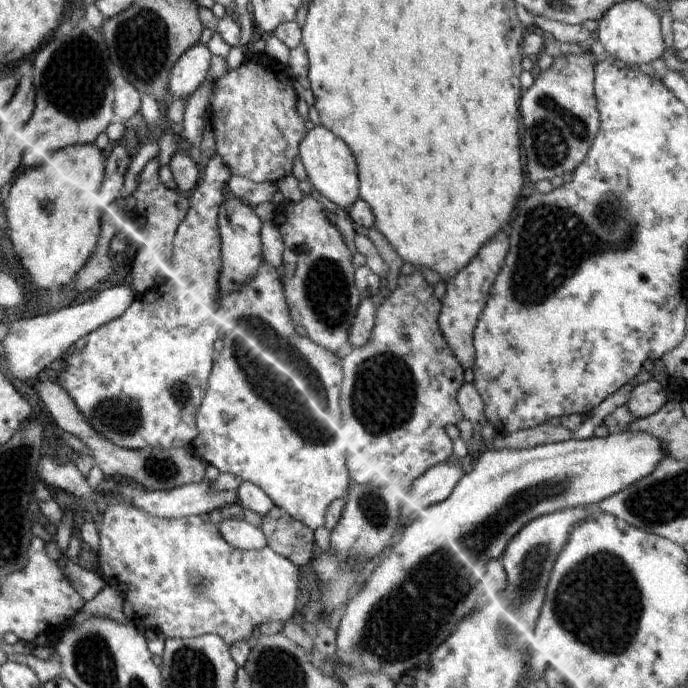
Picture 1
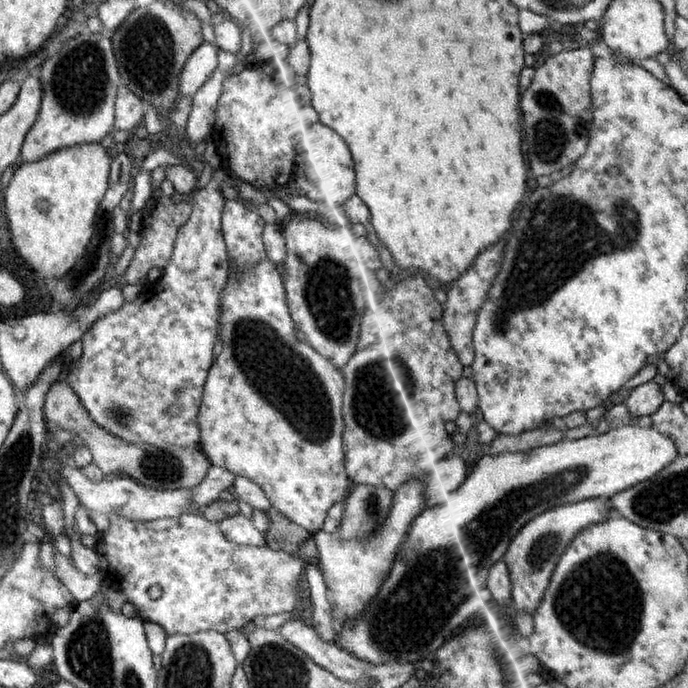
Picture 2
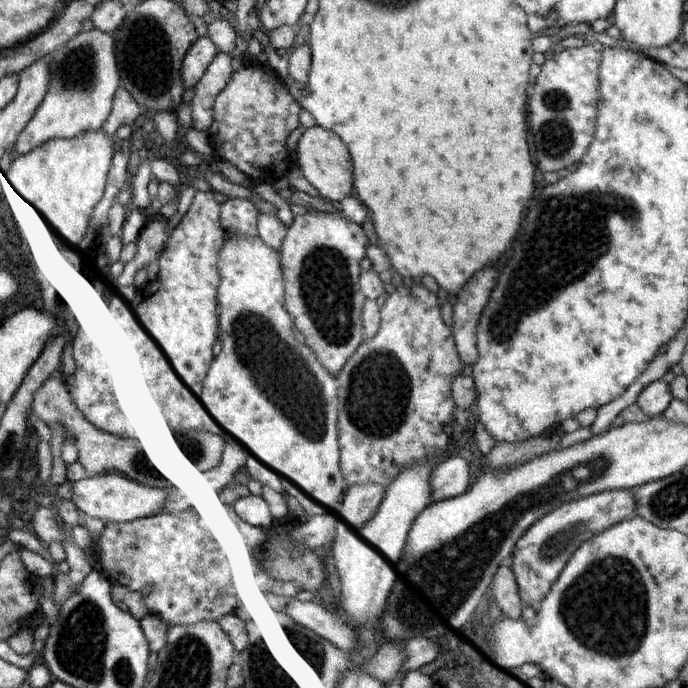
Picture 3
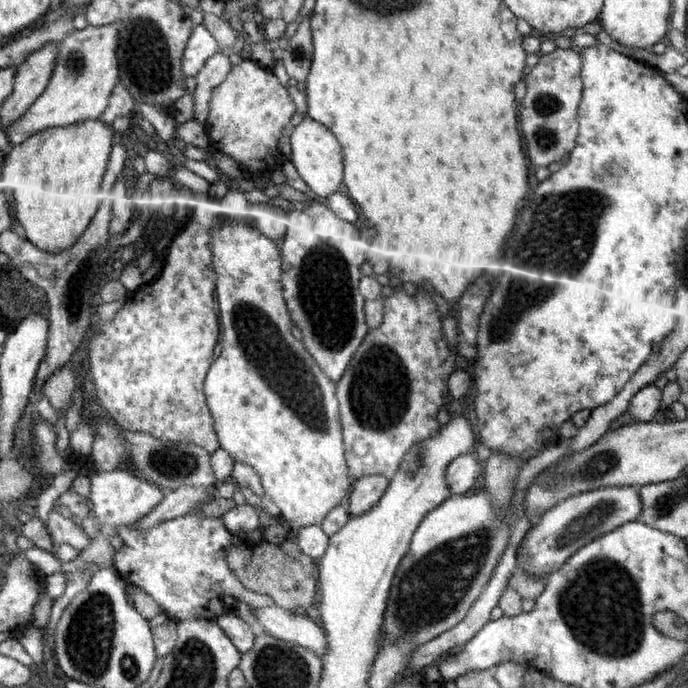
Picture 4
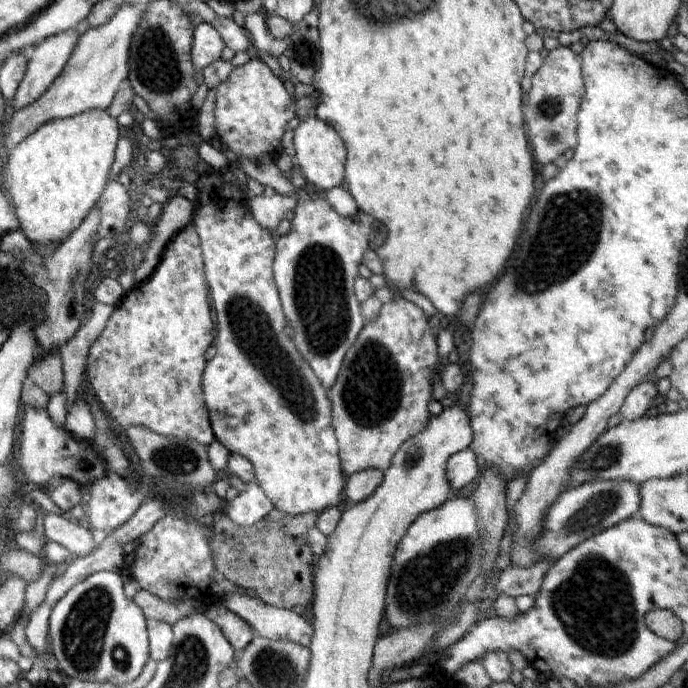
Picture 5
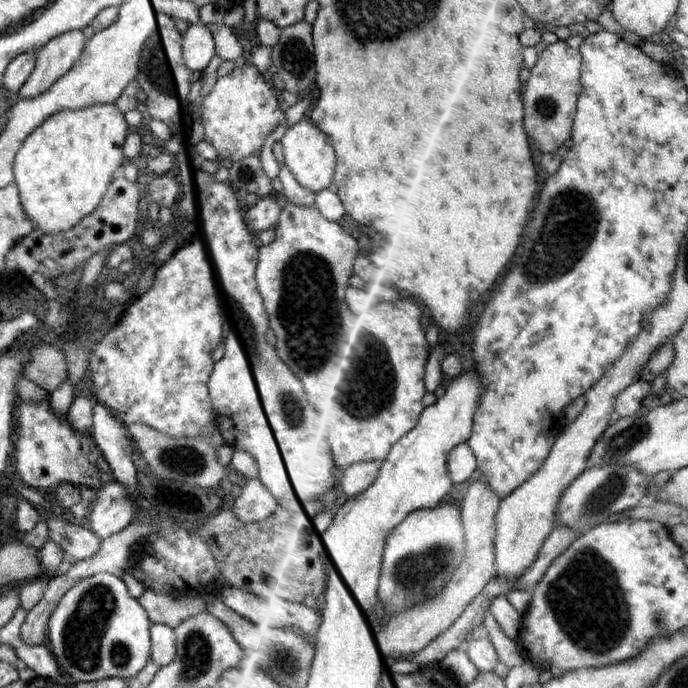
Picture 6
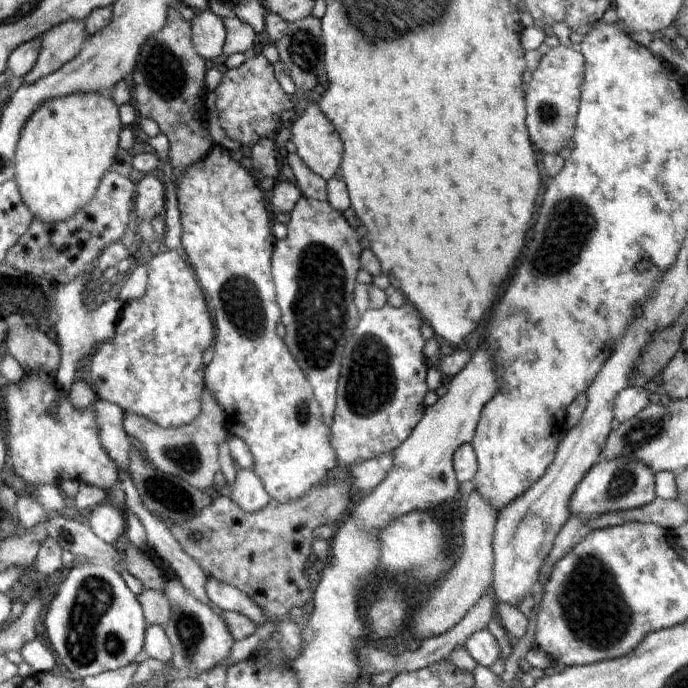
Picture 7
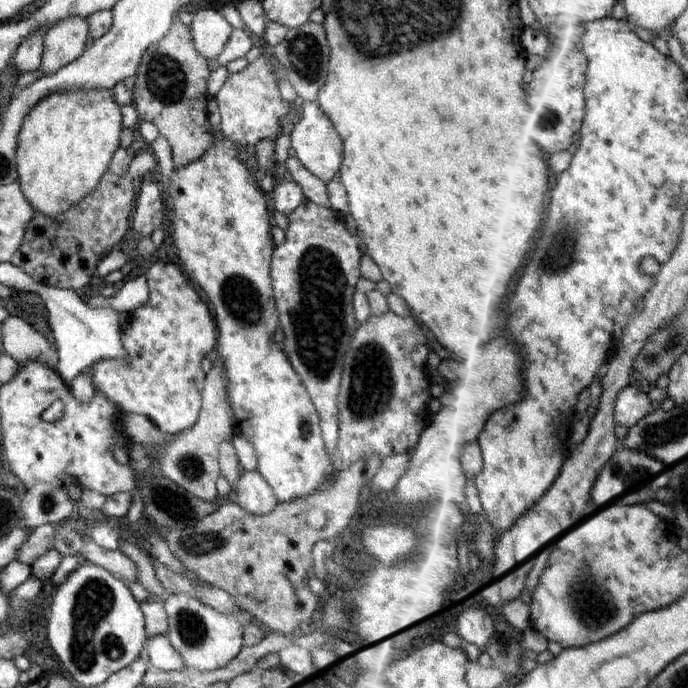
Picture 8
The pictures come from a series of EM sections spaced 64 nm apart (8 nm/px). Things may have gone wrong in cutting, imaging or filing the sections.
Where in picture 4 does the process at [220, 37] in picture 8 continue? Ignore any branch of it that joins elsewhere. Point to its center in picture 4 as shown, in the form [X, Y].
[203, 45]

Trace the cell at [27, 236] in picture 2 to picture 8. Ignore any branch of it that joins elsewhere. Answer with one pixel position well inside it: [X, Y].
[67, 142]

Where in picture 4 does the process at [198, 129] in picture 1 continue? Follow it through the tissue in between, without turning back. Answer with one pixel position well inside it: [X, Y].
[216, 71]

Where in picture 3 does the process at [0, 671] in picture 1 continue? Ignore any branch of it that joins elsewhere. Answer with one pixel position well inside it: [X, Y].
[1, 674]

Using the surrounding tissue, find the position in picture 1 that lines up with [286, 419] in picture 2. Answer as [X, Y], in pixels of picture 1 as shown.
[288, 419]

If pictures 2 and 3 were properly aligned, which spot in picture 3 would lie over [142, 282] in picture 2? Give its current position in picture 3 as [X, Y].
[141, 283]

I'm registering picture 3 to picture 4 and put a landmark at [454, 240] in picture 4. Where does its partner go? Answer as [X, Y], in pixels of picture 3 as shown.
[463, 239]

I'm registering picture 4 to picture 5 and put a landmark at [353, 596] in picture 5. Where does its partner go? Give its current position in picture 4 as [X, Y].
[357, 597]

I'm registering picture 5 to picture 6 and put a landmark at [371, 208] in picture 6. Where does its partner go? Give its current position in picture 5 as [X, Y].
[378, 202]

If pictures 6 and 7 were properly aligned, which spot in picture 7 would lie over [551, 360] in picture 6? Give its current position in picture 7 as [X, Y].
[552, 363]

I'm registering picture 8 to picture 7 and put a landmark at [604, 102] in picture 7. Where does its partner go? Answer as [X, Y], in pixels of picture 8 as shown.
[607, 103]

